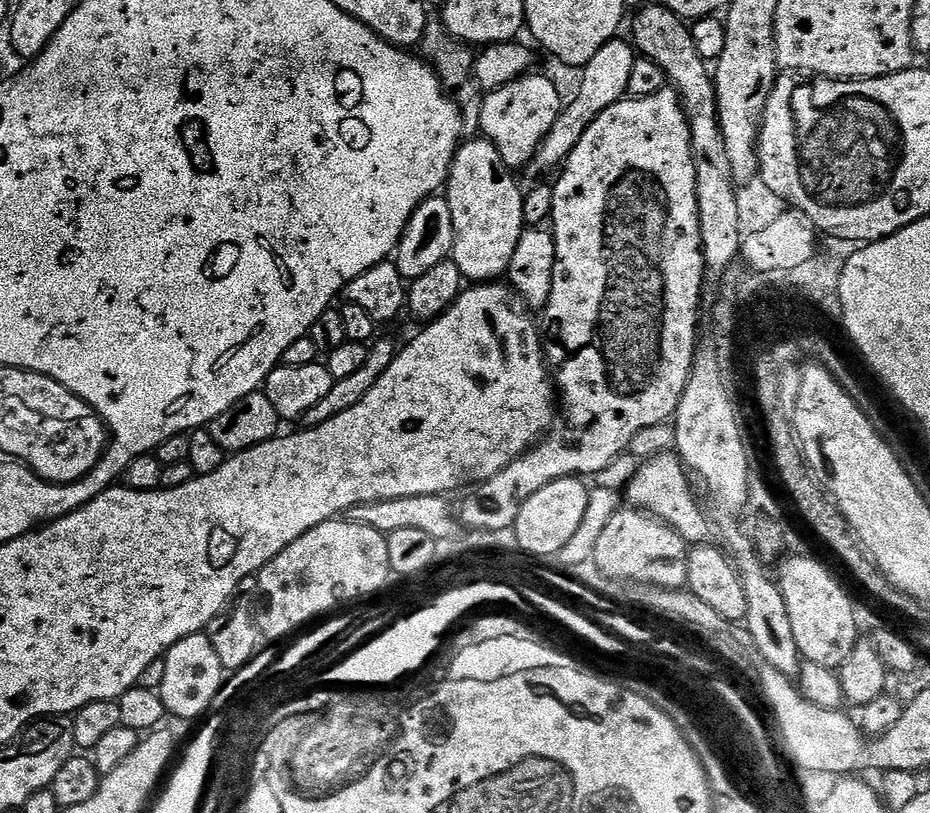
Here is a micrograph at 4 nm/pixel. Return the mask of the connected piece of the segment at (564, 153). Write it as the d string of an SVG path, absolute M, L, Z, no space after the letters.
M613 38L586 62L580 76L580 89L576 92L576 97L572 101L565 103L560 111L556 113L554 126L544 135L544 140L538 146L534 154L530 168L536 172L552 172L563 165L568 159L569 154L574 150L574 146L586 134L590 122L598 118L602 110L614 106L618 101L628 96L628 87L630 86L630 74L634 71L634 62L637 60L637 53L633 45L627 39Z

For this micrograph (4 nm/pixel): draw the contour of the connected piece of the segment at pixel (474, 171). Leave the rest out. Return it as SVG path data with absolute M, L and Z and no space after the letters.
M468 138L456 149L456 157L452 159L452 169L448 172L448 182L446 185L446 199L450 206L450 218L454 218L454 246L450 259L456 263L458 270L463 274L465 281L468 282L492 282L497 278L503 277L510 266L510 258L514 258L514 250L520 241L520 235L526 231L524 224L524 196L520 193L520 188L516 185L513 169L502 162L502 154L488 140L483 138Z

